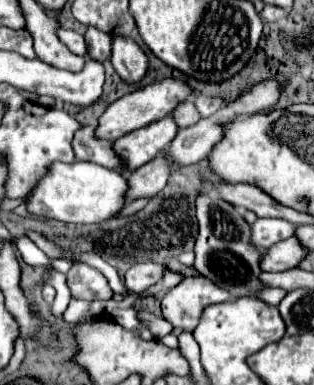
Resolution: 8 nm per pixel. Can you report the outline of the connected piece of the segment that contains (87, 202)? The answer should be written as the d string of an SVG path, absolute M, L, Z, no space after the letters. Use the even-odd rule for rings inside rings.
M76 162L76 164L52 164L52 172L48 178L40 180L36 188L30 192L28 210L40 218L54 218L62 222L74 224L100 224L112 220L120 214L120 210L128 204L128 180L110 168L92 164L92 162Z

